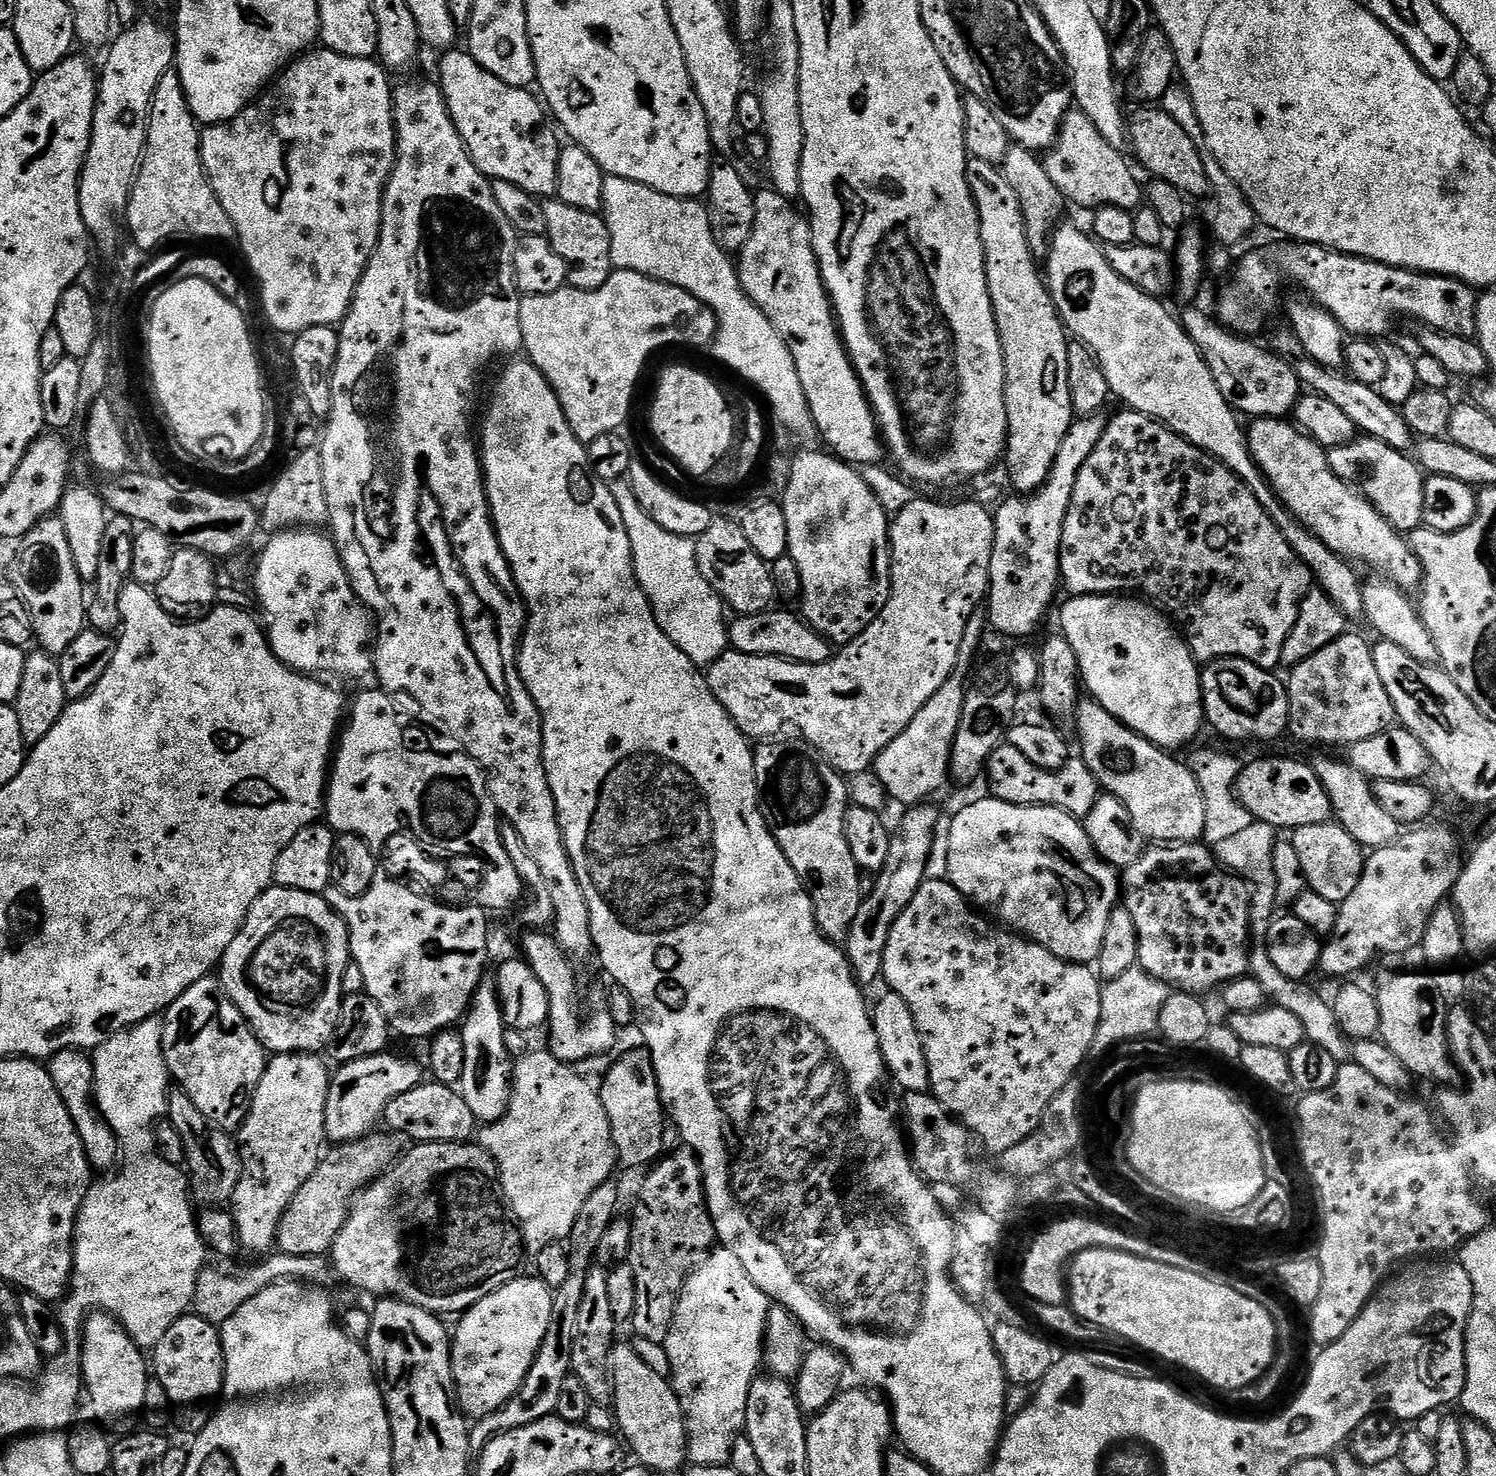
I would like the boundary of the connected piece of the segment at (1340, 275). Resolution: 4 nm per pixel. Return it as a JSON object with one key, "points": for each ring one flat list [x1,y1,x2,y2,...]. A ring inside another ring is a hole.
{"points":[[1280,242,1277,248,1264,248,1261,252,1248,252,1244,257,1239,257,1238,263,1235,265,1234,273,1236,277,1232,280,1232,285,1225,290,1220,296,1220,301,1216,304,1215,315,1218,317,1219,323,1225,329,1231,330,1237,334,1252,334,1248,332,1256,332,1263,326,1264,312,1268,312,1280,300,1280,280,1293,280,1297,284,1297,289,1303,290,1311,299,1315,300,1317,304,1321,304,1325,310,1332,315,1337,322,1340,323,1341,328,1345,333,1351,334,1356,338,1380,338,1376,336,1384,336,1392,328,1392,319,1395,316,1409,316,1412,320,1417,320,1417,325,1426,328,1436,328,1440,332,1446,334,1454,334,1455,336,1471,337,1476,330,1476,301,1478,299,1477,293,1473,291,1467,284,1463,284,1461,280,1456,280,1453,276,1434,276,1431,272,1411,272,1408,268,1395,268,1394,266,1386,266,1379,264,1373,260,1363,260,1361,256,1345,256,1343,252,1333,252,1330,248,1324,248,1320,244,1305,244,1303,242]]}

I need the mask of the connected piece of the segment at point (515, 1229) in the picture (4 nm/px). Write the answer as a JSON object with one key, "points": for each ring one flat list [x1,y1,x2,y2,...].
{"points":[[457,1142,454,1144,422,1144,417,1143,412,1146,412,1149,408,1153,401,1155,399,1159,393,1163,392,1167,380,1177,379,1180,375,1180,373,1184,369,1184,359,1196,356,1197,352,1211,348,1213,348,1220,342,1226,342,1230,338,1234,338,1238,332,1243,332,1251,330,1253,330,1259,332,1264,336,1267,336,1272,345,1280,348,1284,353,1284,356,1288,361,1288,364,1292,369,1292,372,1298,391,1298,393,1300,405,1300,410,1302,414,1306,422,1306,426,1310,437,1314,445,1314,444,1312,456,1312,455,1314,463,1314,468,1311,469,1308,473,1308,479,1300,486,1298,486,1294,490,1294,494,1290,498,1290,502,1285,510,1283,510,1281,517,1279,521,1275,522,1269,520,1267,524,1264,524,1256,526,1257,526,1245,524,1242,524,1233,520,1230,520,1225,516,1223,511,1211,506,1207,506,1201,504,1199,504,1190,500,1186,500,1171,496,1168,496,1163,492,1160,492,1155,481,1148,479,1143,476,1142]]}

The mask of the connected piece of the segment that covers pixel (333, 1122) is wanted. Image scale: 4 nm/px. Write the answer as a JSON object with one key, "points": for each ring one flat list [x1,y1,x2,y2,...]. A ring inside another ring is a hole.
{"points":[[386,1051,379,1052,376,1056,363,1056,339,1065,331,1073,324,1135,333,1145,349,1144,352,1140,360,1140,369,1135,375,1129,372,1127,381,1123,390,1101,398,1098,398,1094,406,1094,406,1090,417,1088,425,1079,426,1072,421,1065,420,1069,414,1061,392,1055,391,1051]]}

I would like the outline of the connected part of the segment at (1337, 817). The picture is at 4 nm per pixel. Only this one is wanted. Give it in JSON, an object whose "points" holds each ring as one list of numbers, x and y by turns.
{"points":[[1343,759,1315,761,1316,777,1326,790,1332,803,1335,823,1342,825,1346,834,1354,838,1365,850,1375,850,1392,844,1402,834,1402,826,1386,814,1373,792,1373,781,1363,776]]}

